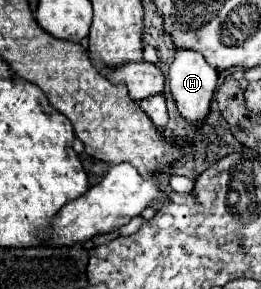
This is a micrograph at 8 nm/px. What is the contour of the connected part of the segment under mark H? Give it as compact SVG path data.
M176 50L174 62L170 66L170 90L172 96L176 100L176 108L182 114L182 118L188 124L202 124L204 118L210 112L210 102L216 90L216 80L218 80L218 72L208 66L208 62L204 60L202 54L192 52L192 50Z

